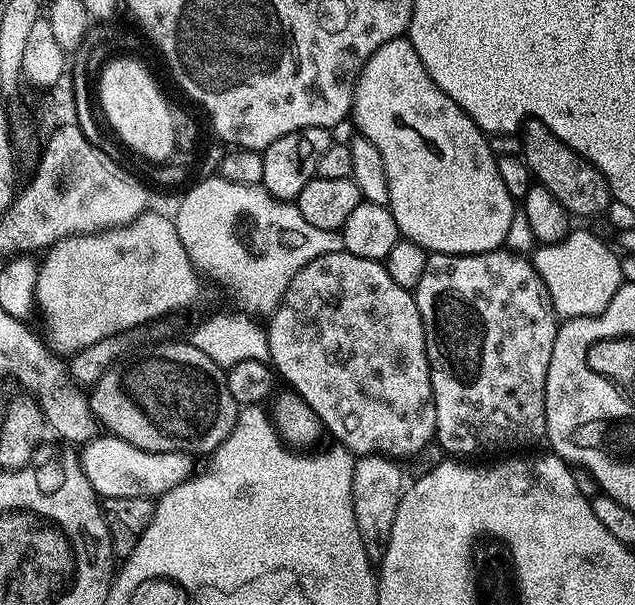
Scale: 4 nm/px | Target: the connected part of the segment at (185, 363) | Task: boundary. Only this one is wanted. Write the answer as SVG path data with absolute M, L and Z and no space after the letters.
M189 342L183 344L152 344L141 352L133 351L104 371L88 396L91 412L105 433L125 439L144 451L180 451L193 457L215 452L234 430L238 405L230 394L225 369L202 354Z

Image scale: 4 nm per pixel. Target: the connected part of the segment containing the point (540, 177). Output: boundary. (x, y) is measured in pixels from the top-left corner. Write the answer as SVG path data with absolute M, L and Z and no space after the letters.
M527 119L522 125L522 133L524 137L520 140L519 151L522 153L522 159L526 167L530 169L534 177L535 183L541 184L546 190L550 190L550 194L554 194L554 198L558 198L558 202L562 202L562 206L573 217L576 216L596 216L607 213L608 204L612 201L612 192L608 188L608 183L604 175L593 166L589 160L584 160L574 150L570 150L570 146L566 146L566 142L562 142L549 130L540 120Z

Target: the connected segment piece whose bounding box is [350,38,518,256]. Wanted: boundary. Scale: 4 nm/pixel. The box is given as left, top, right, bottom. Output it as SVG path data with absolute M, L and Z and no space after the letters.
M406 38L398 40L391 40L386 42L378 50L374 50L374 54L364 64L364 69L360 71L360 76L356 80L356 89L352 91L352 110L350 113L351 119L354 121L354 128L357 133L366 138L370 138L370 142L374 142L374 146L378 146L378 154L382 154L382 162L386 166L386 186L390 186L390 198L387 205L390 211L394 214L394 222L398 222L398 230L401 237L410 242L418 242L418 246L422 246L429 252L441 252L442 254L454 254L455 256L465 256L466 254L482 254L483 252L494 252L505 247L505 240L510 229L511 218L513 218L516 210L518 209L517 201L513 200L510 190L506 190L506 185L502 183L502 177L498 175L498 166L496 161L498 159L497 153L492 153L492 148L488 145L489 137L481 130L481 128L474 123L469 116L458 106L458 102L454 102L446 94L442 94L442 90L438 90L438 86L430 78L430 74L426 74L426 66L422 66L422 60L418 58L418 54L414 50L414 46Z

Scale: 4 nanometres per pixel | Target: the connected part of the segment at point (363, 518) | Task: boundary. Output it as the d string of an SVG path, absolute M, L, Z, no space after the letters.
M381 452L356 456L352 497L354 498L354 518L358 518L358 534L366 546L366 554L373 562L384 556L384 548L390 538L390 526L394 526L394 513L406 487L404 472L399 459L384 456Z

